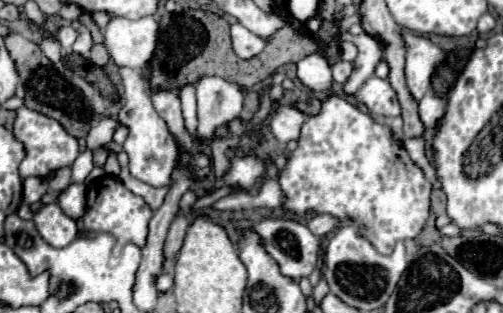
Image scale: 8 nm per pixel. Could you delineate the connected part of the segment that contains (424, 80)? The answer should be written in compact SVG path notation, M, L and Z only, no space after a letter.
M404 30L406 40L406 82L416 100L422 100L432 90L432 76L446 62L448 50L432 40Z

